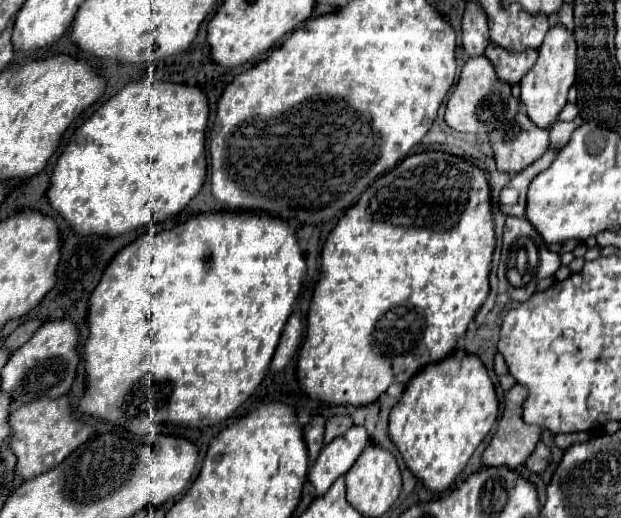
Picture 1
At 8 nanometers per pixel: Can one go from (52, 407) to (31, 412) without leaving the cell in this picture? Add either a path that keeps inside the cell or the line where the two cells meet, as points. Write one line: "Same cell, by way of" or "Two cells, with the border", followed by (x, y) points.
Same cell, by way of (41, 404)

